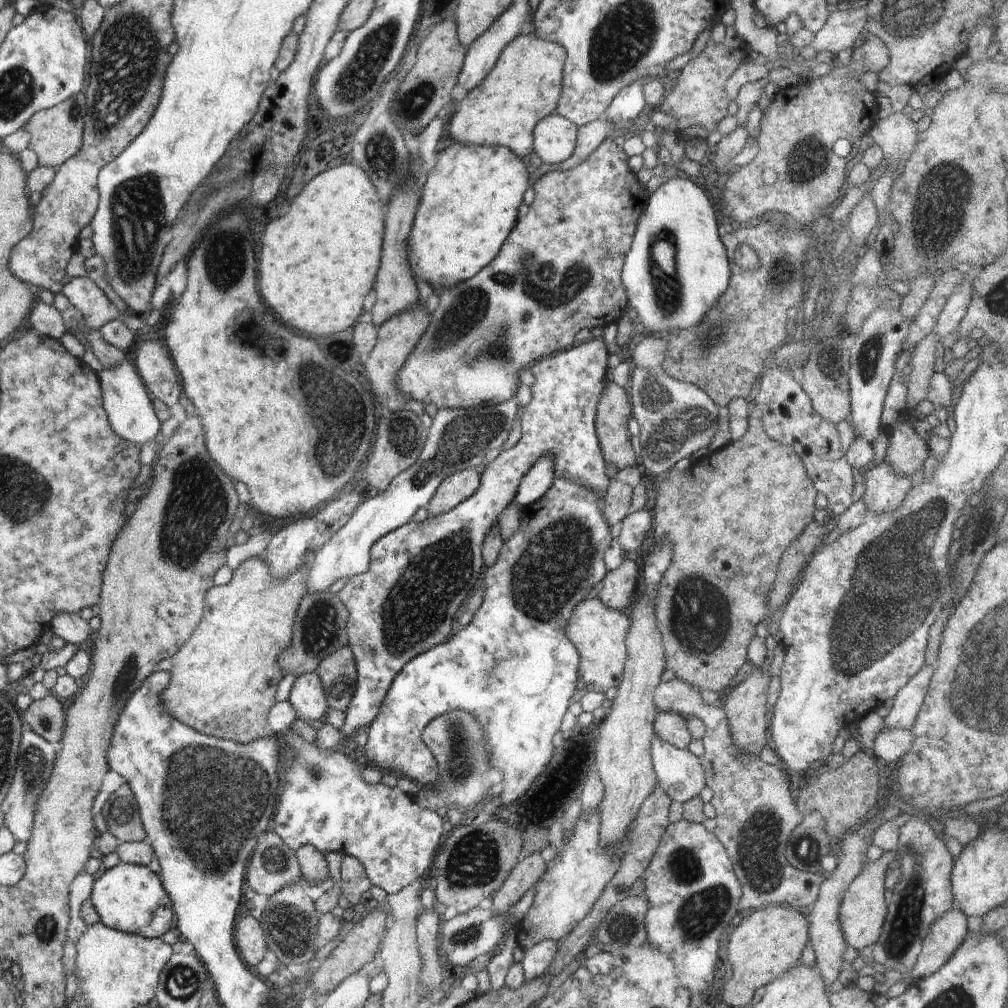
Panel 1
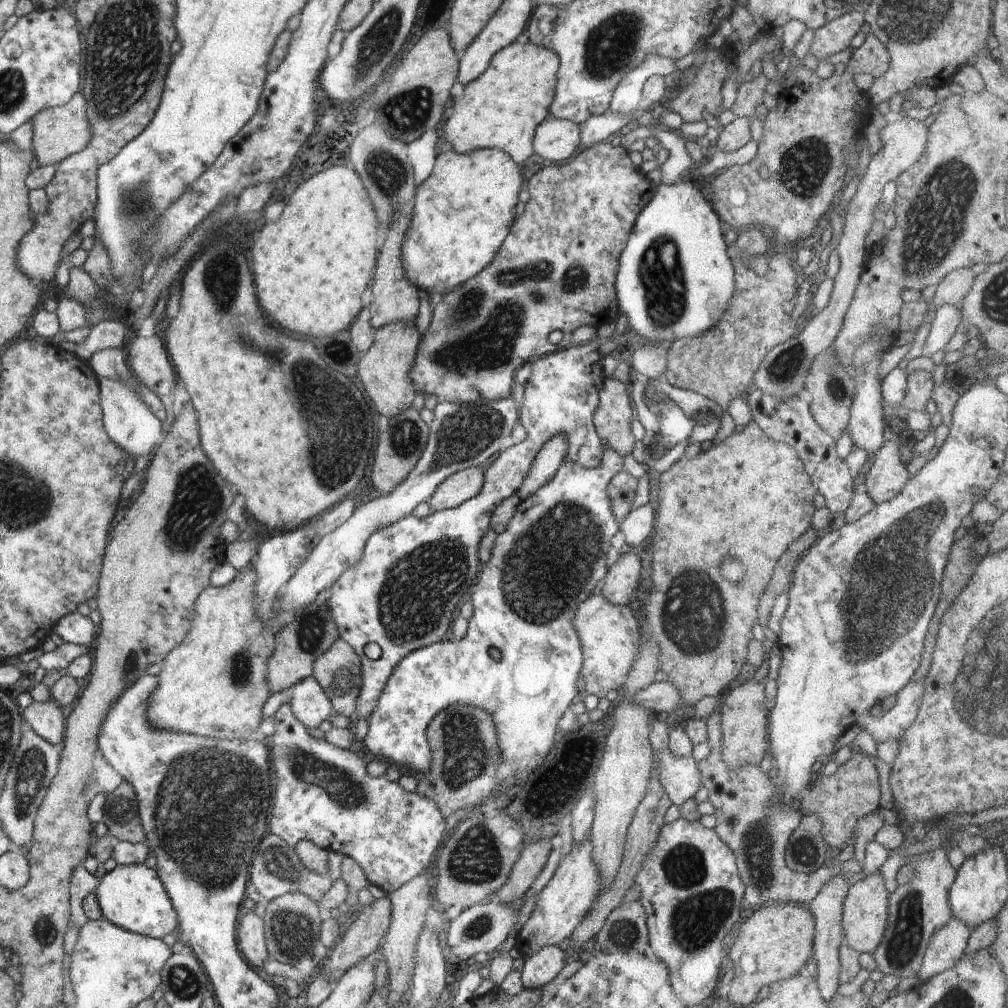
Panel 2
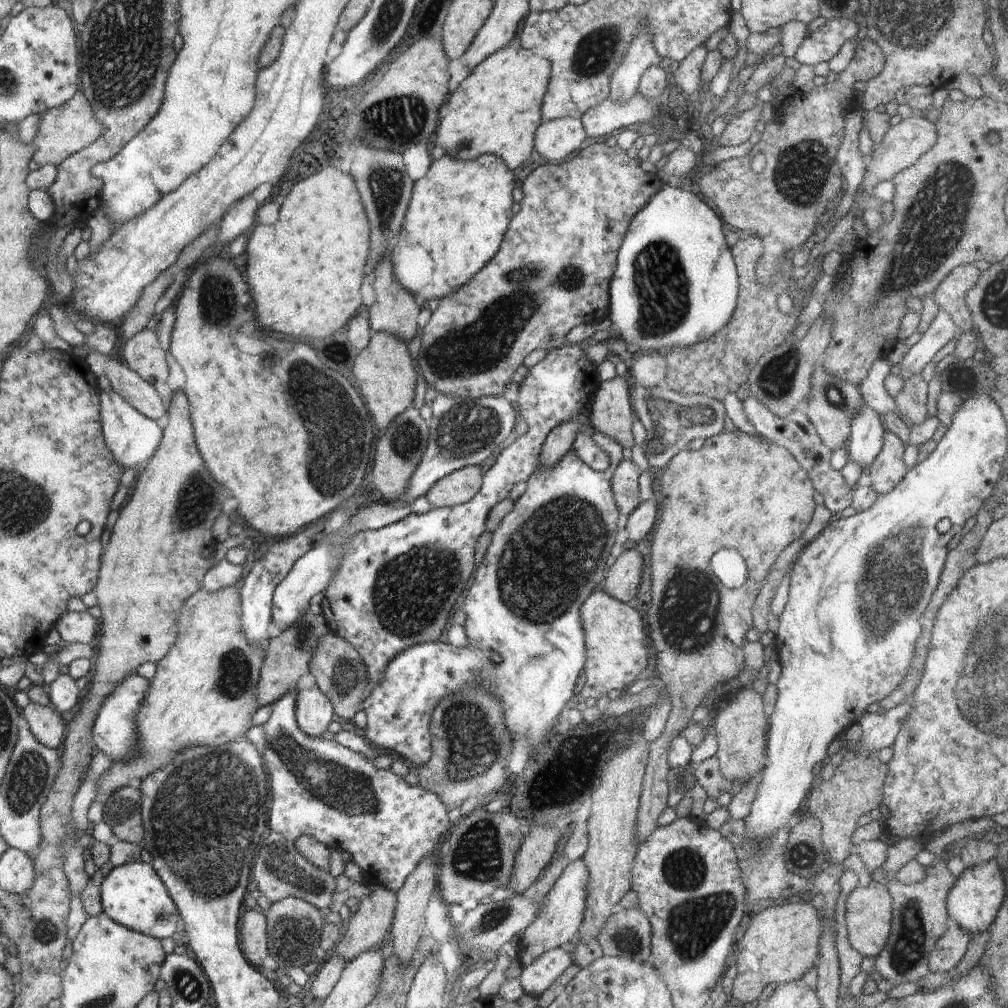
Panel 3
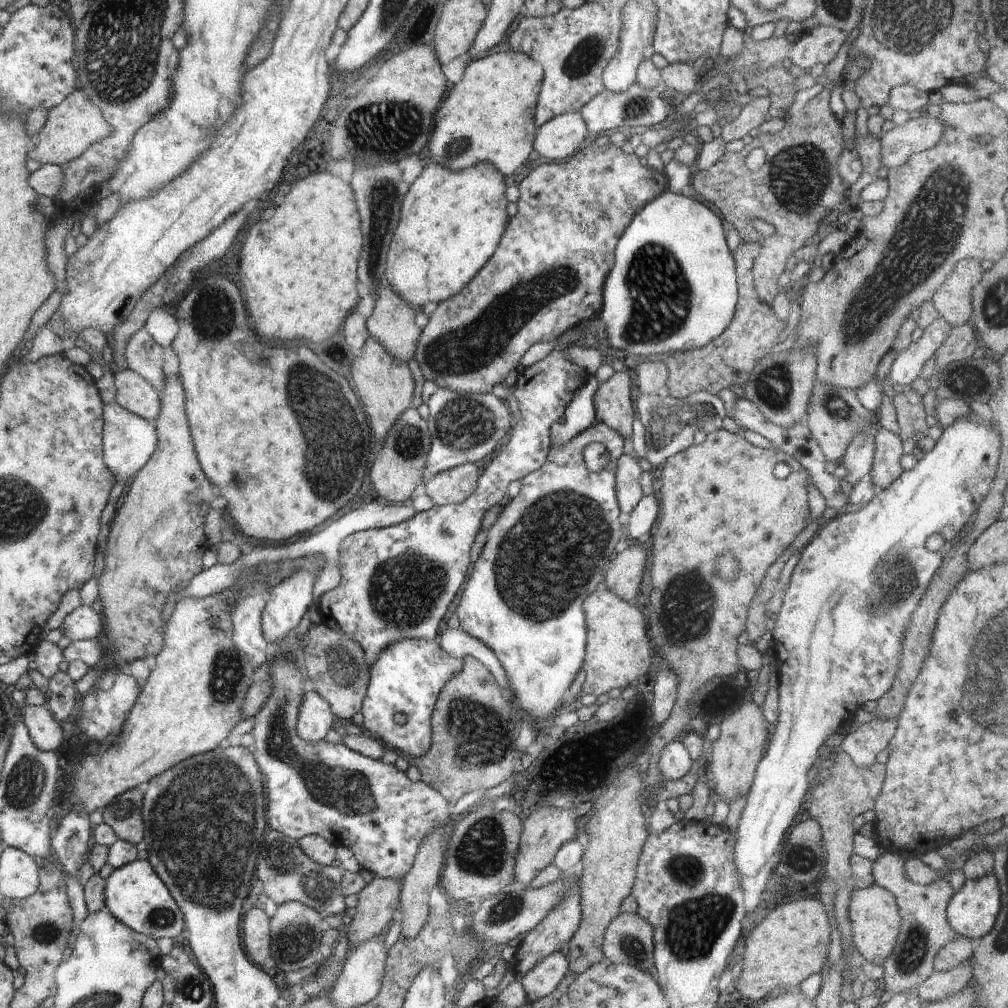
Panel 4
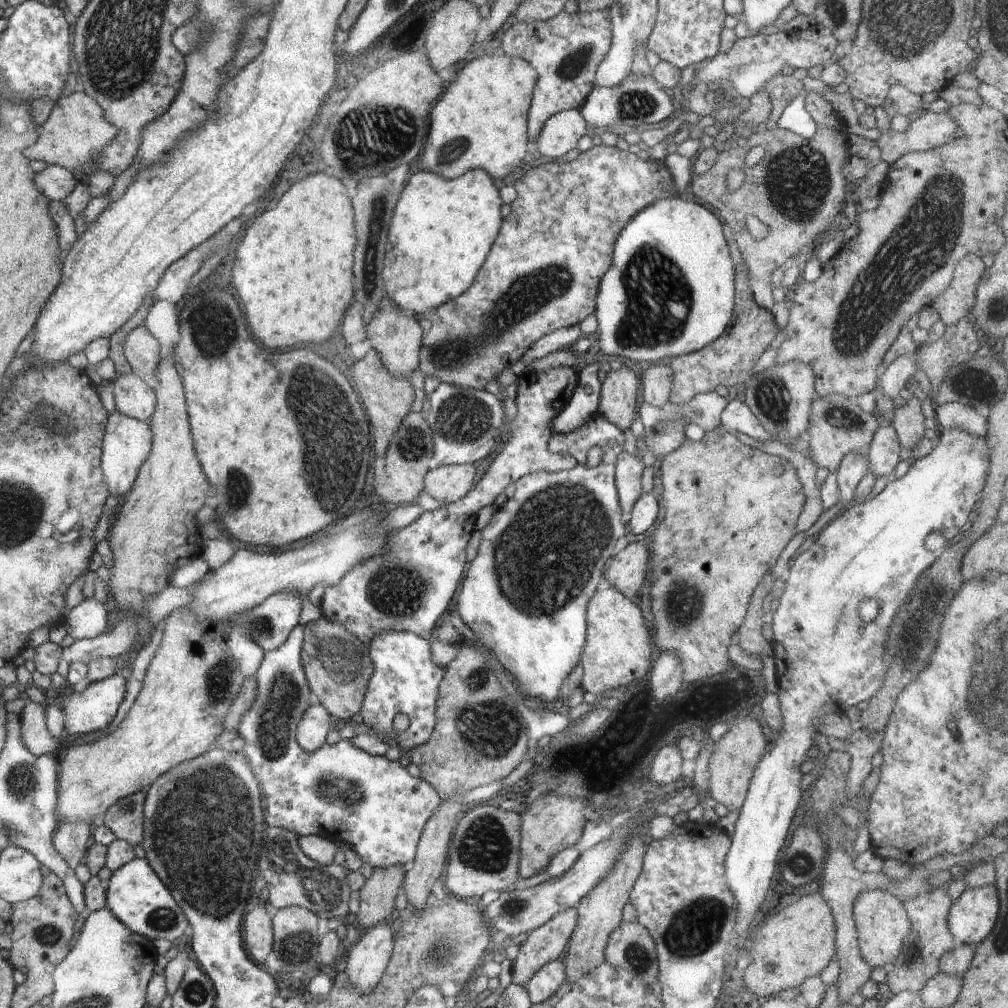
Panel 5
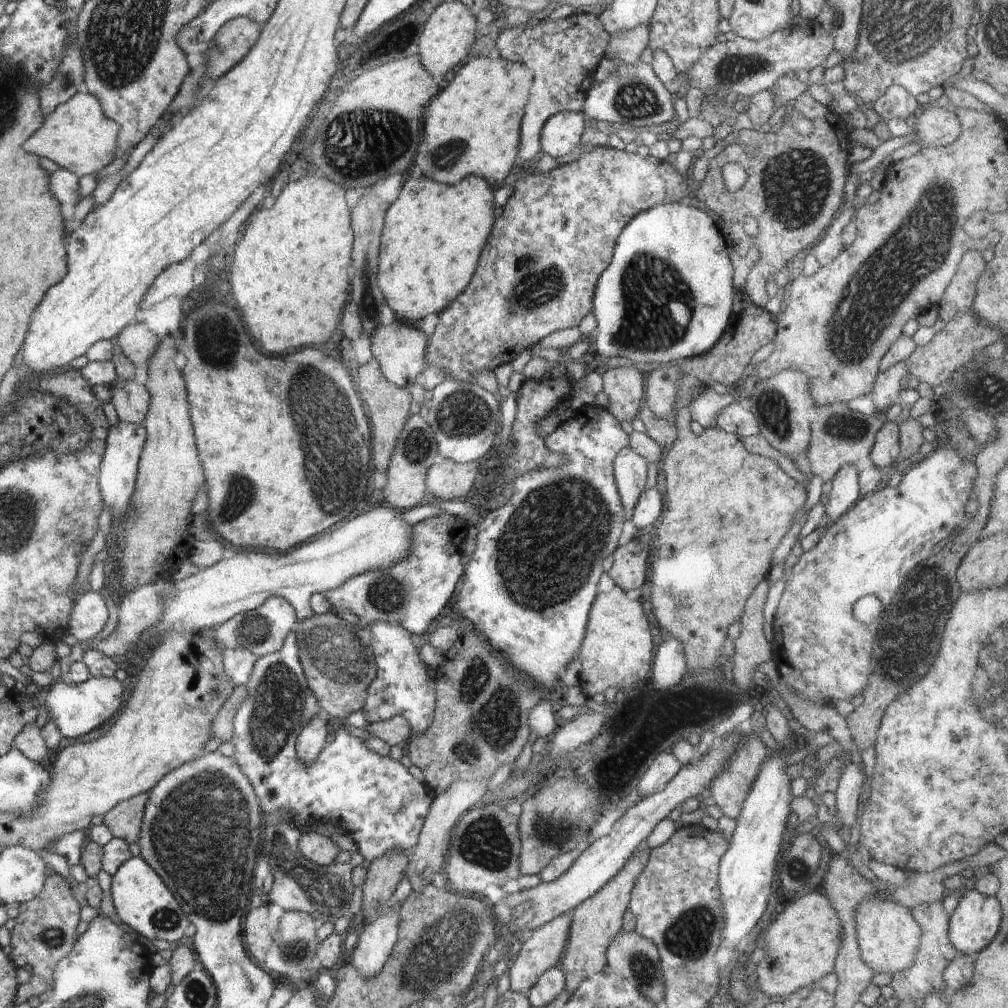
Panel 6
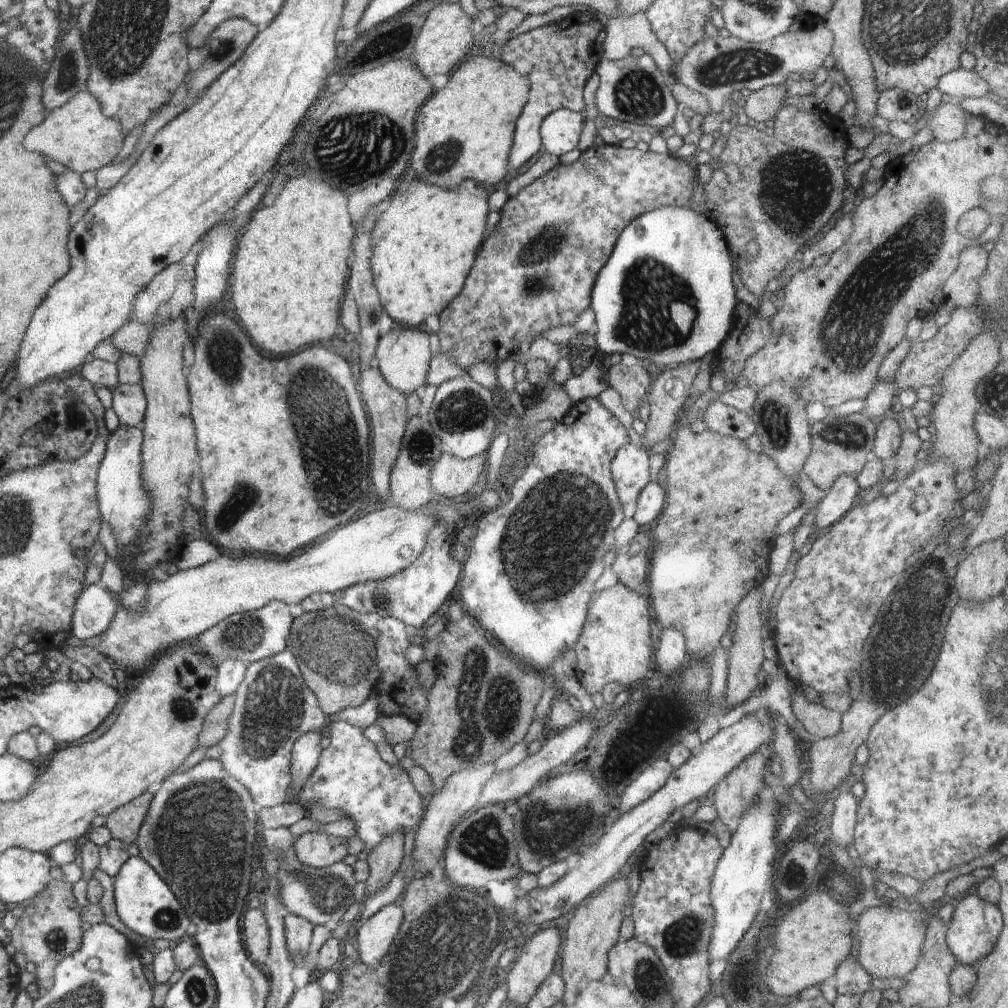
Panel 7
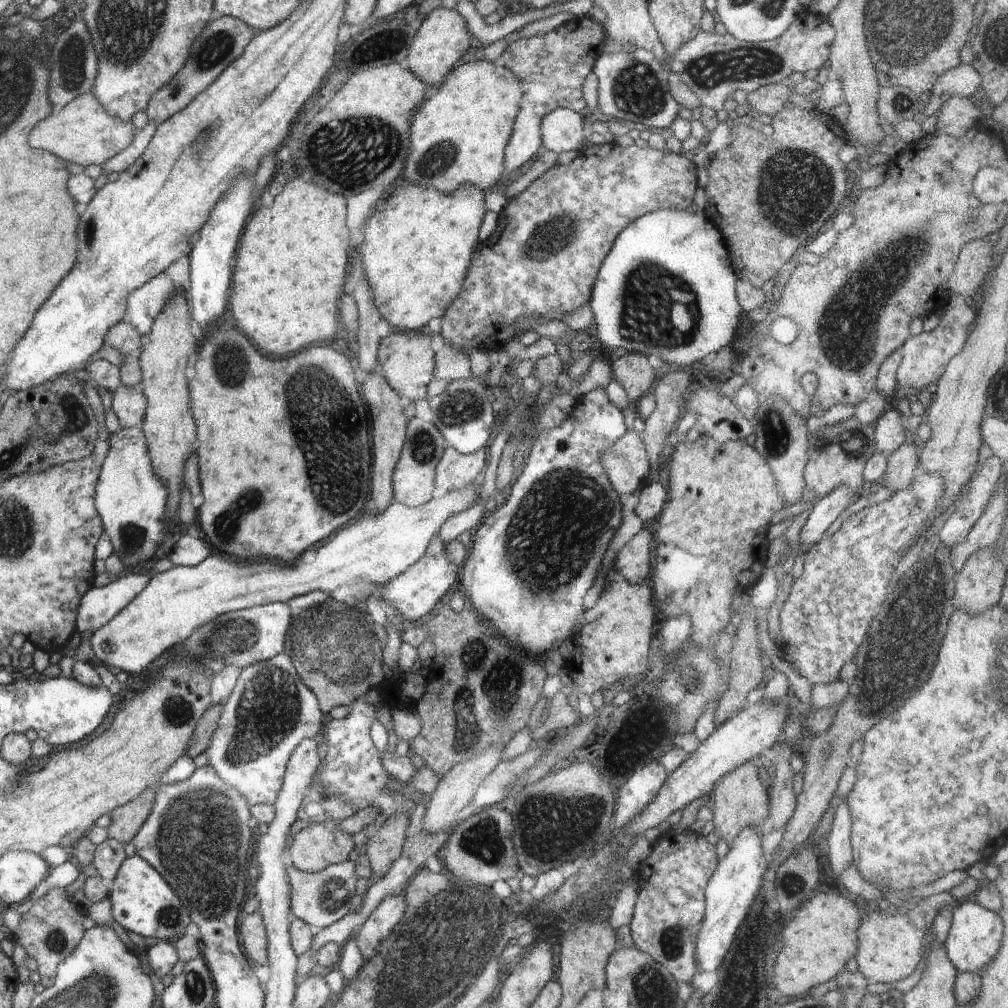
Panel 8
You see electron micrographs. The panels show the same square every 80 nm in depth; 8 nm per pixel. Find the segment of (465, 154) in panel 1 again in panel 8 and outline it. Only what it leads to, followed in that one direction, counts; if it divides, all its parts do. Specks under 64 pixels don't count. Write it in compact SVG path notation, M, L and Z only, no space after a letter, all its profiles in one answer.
M408 184L402 192L388 198L386 210L376 212L368 220L364 240L352 253L358 252L361 256L369 285L374 290L375 304L394 330L420 331L432 318L444 316L462 288L479 245L478 231L486 212L484 191L473 184L461 184L450 194Z

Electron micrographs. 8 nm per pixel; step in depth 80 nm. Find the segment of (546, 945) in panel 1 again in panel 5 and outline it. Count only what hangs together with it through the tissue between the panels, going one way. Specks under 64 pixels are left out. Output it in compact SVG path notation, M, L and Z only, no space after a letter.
M560 959L551 960L532 976L524 988L531 1004L540 1004L551 998L567 979L565 966Z

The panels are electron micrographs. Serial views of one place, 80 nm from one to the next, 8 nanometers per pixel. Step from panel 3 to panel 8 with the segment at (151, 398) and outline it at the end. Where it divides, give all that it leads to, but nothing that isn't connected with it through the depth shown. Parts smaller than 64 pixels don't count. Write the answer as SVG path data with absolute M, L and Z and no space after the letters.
M122 385L113 392L111 411L118 418L121 429L141 429L146 407L147 400L140 389Z

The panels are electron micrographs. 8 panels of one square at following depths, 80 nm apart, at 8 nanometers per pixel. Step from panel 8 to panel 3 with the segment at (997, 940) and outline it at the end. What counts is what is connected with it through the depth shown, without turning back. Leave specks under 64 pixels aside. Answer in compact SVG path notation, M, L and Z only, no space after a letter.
M996 858L973 867L965 867L947 894L947 909L950 920L954 920L956 925L967 930L972 936L982 931L988 931L989 926L997 917L1004 895L1003 872Z

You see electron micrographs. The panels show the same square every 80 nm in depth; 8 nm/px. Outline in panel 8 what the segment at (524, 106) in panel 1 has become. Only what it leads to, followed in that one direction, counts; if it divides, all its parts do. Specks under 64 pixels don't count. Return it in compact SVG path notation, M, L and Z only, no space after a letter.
M486 59L470 61L450 71L444 85L434 96L425 99L414 114L410 126L410 156L404 170L406 178L412 184L434 186L446 194L456 191L464 183L473 184L481 191L492 188L506 174L505 148L523 100L522 85L512 71Z

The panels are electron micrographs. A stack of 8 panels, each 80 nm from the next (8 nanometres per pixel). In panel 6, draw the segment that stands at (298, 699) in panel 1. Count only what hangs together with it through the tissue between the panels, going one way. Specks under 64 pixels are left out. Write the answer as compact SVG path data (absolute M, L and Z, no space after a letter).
M316 715L312 717L297 736L295 747L297 755L303 763L311 763L316 760L320 751L327 744L329 726L326 715Z

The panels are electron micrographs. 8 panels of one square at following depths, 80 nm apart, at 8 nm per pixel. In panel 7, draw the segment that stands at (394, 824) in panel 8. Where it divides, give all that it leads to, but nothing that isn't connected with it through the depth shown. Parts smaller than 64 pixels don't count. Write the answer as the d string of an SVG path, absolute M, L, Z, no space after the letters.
M392 832L390 836L384 836L372 852L368 852L368 867L370 876L366 880L366 895L372 896L378 890L388 887L388 882L400 868L404 858L404 832Z

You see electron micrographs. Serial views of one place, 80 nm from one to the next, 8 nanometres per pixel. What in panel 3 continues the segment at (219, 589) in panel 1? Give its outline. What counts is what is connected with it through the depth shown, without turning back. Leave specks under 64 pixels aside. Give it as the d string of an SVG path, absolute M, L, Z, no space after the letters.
M242 581L216 592L200 589L186 600L177 622L176 642L168 654L156 663L156 674L150 680L151 686L135 718L139 752L126 763L113 762L109 772L100 779L97 794L106 790L115 791L126 785L136 785L148 773L168 764L173 754L185 746L223 745L246 736L246 732L252 727L252 716L259 708L257 688L266 650L250 644L242 630L241 584Z

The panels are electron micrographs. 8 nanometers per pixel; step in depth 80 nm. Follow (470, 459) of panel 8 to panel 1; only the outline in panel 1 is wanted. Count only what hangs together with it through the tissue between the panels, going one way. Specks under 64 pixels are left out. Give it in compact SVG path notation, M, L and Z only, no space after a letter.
M464 469L445 478L426 506L430 516L447 513L471 497L480 486L480 470Z

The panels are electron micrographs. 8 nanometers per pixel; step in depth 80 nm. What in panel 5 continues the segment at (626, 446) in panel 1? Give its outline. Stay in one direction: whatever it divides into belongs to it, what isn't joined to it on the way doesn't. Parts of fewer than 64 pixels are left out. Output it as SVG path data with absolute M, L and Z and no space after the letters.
M622 366L621 369L610 371L601 382L601 395L597 412L608 419L620 430L630 428L634 416L636 416L636 390L640 387L640 380L631 369Z

